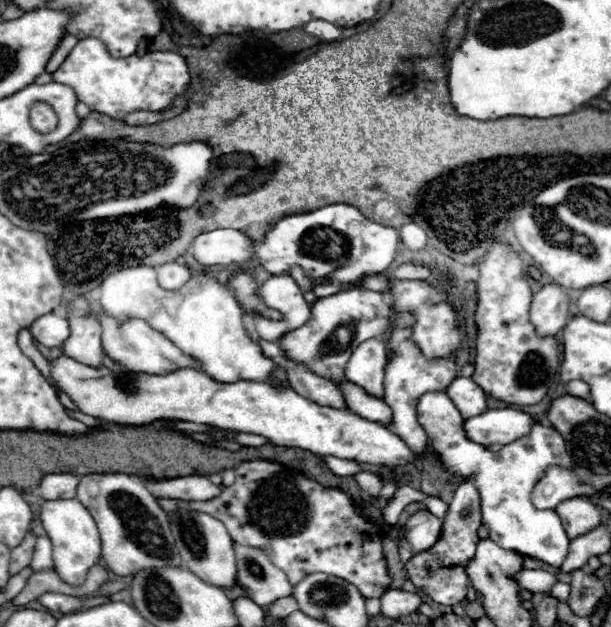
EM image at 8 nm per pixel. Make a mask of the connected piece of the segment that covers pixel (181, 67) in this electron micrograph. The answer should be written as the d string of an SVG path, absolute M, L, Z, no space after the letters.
M98 38L78 40L52 78L72 86L78 100L88 104L90 110L116 120L124 120L124 116L132 110L164 110L172 104L174 94L182 92L190 82L186 60L176 52L146 52L142 56L132 54L128 58L112 58L104 42Z

